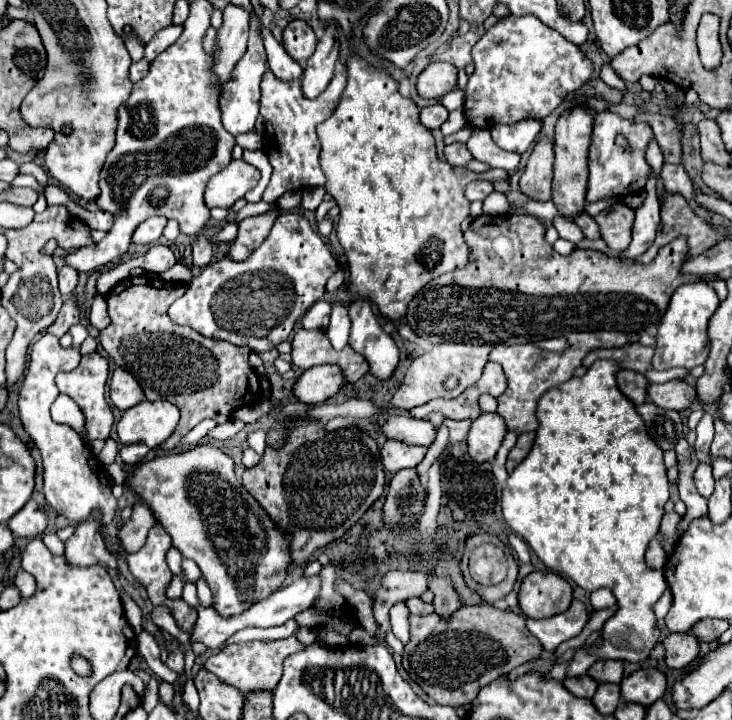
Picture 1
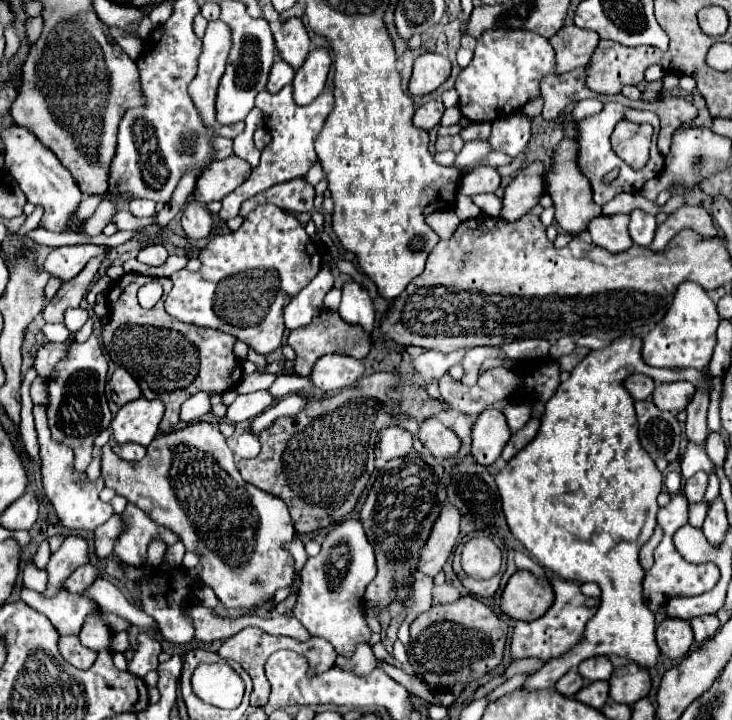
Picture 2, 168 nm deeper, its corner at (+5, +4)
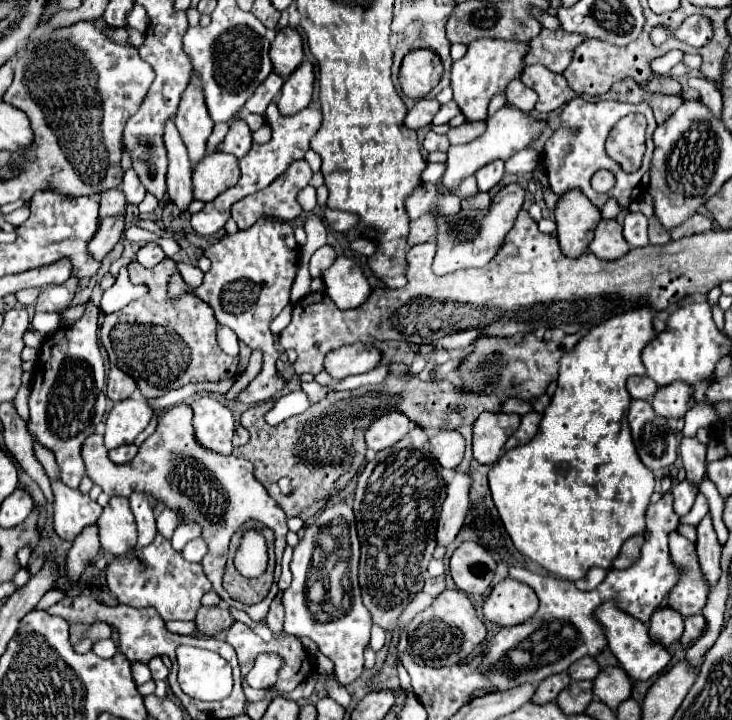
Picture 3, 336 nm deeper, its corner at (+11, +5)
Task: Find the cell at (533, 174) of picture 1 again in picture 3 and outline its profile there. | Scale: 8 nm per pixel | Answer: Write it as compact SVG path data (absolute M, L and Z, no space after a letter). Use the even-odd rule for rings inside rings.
M509 183L493 197L491 207L487 211L461 211L453 219L449 219L449 217L439 219L437 255L435 255L433 271L437 275L447 275L447 273L453 273L459 269L487 265L495 257L495 253L501 247L509 229L513 227L523 201L525 201L523 187L519 183Z

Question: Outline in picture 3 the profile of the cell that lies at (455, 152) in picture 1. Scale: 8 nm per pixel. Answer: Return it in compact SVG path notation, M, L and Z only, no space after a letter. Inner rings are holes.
M429 131L429 133L425 135L423 147L425 147L427 151L447 151L447 149L451 147L451 143L449 143L447 135L437 135L437 133Z

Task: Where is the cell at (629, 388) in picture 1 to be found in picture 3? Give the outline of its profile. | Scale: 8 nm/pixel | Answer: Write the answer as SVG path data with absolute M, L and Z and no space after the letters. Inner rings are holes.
M629 377L627 379L627 391L633 399L651 399L657 391L657 383L649 377Z

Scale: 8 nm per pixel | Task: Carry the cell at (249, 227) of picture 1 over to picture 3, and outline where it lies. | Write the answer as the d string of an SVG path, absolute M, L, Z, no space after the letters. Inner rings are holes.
M297 161L273 187L265 187L253 195L247 195L245 199L237 201L233 205L233 219L239 225L239 229L251 227L257 217L269 215L277 217L281 221L291 221L301 215L301 205L297 203L297 193L309 185L311 169L307 161Z

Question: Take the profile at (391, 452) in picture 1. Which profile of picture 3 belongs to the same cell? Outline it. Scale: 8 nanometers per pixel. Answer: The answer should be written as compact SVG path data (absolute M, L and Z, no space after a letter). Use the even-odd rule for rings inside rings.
M391 411L391 413L379 417L365 433L367 447L373 451L381 451L381 449L387 449L387 447L399 443L405 437L405 433L409 431L409 425L411 425L411 421L403 413L397 413L397 411Z

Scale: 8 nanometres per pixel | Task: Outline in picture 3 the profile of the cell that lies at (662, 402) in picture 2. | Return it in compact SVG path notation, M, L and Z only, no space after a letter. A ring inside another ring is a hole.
M673 381L665 387L659 387L653 397L653 409L661 417L679 419L693 405L693 387L685 381Z

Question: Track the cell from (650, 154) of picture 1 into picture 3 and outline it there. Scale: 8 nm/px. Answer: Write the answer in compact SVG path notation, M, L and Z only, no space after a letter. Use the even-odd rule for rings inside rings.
M651 219L649 221L649 243L653 245L663 245L663 243L669 243L671 237L669 233L663 229L663 225L657 221L657 219Z

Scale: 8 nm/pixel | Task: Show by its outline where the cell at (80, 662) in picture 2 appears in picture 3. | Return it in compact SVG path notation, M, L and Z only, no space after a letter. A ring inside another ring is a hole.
M95 623L95 625L71 625L69 631L69 641L75 653L89 653L93 649L93 643L101 639L111 637L111 627L105 623Z

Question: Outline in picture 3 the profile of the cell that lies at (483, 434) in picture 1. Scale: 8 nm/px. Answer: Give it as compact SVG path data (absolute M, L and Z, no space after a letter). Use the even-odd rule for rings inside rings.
M481 413L473 425L473 457L481 465L493 465L519 423L521 417L515 413Z

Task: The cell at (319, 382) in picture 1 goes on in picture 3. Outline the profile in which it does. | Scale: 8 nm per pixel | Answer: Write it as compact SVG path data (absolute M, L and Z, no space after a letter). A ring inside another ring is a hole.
M347 345L329 351L325 357L325 371L333 379L345 379L349 375L359 375L371 371L379 363L381 355L377 349L365 345Z

